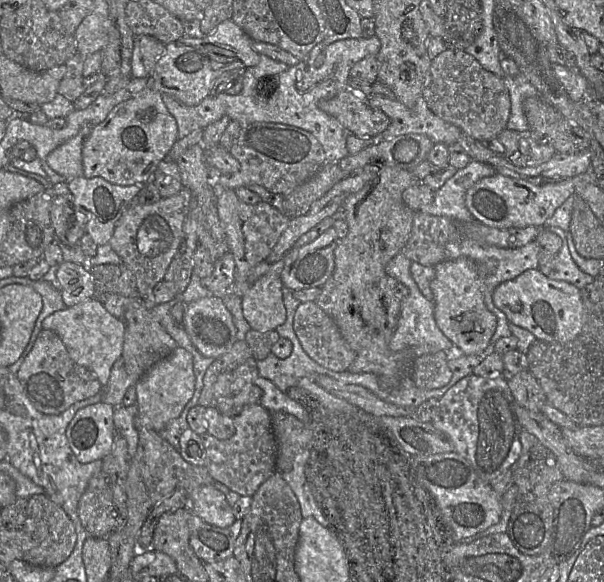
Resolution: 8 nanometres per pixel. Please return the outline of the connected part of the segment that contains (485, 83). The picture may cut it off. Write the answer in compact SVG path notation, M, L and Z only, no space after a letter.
M447 49L432 59L422 96L434 114L478 141L495 139L507 128L511 113L511 99L503 78L484 69L473 56L462 49Z

